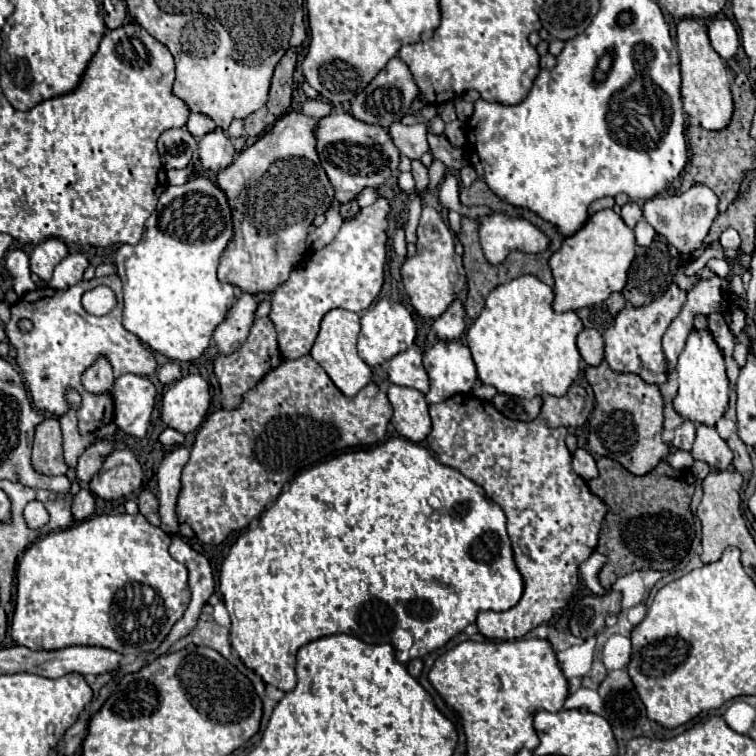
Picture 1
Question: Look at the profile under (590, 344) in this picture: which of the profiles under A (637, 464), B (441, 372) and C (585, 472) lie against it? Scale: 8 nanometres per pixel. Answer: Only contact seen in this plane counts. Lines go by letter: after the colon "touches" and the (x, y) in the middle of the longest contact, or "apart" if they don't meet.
A: touches (595, 364)
B: apart
C: apart

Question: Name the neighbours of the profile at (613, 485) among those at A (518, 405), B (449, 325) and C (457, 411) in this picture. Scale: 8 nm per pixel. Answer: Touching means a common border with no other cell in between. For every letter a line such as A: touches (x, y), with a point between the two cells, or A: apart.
A: apart
B: apart
C: touches (604, 515)

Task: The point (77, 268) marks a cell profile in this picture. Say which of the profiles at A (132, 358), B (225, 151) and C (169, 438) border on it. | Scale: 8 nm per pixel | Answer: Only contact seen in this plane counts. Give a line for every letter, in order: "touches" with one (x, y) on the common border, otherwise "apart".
A: touches (63, 288)
B: apart
C: apart

